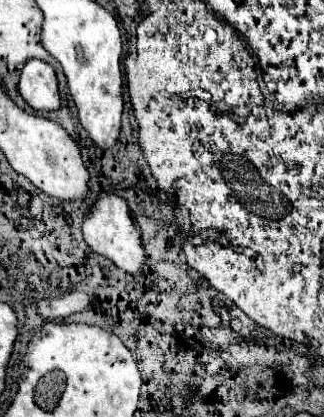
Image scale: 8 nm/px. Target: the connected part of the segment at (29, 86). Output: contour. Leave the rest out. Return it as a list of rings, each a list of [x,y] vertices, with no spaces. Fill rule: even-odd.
[[[28,60],[22,68],[18,92],[34,110],[58,110],[58,80],[54,68],[44,60]]]

